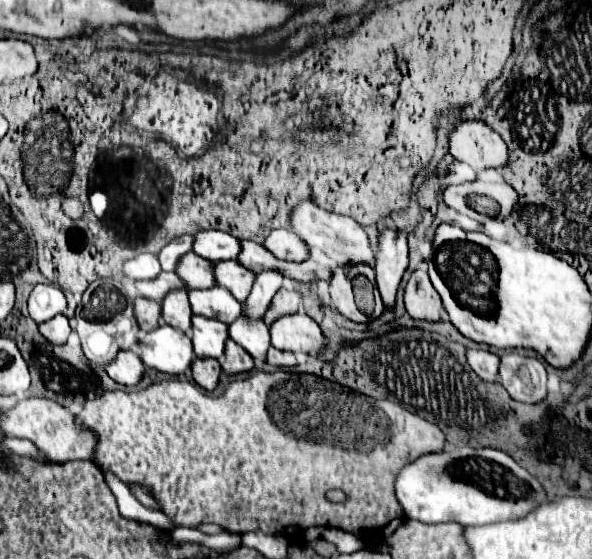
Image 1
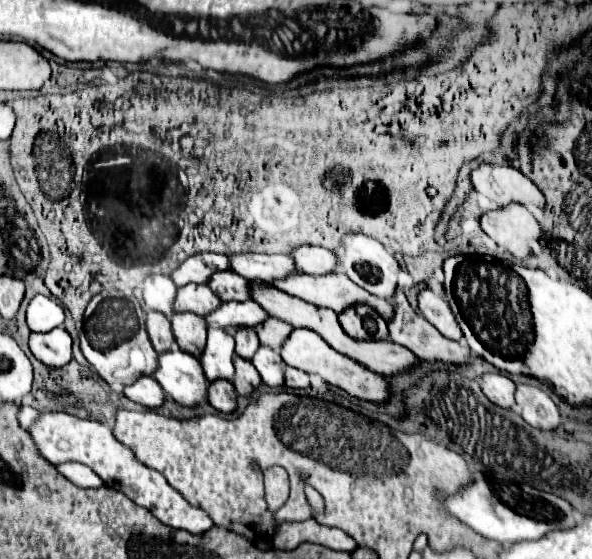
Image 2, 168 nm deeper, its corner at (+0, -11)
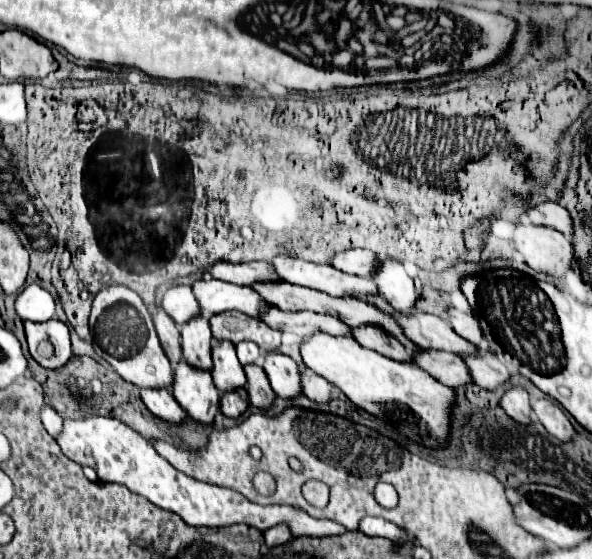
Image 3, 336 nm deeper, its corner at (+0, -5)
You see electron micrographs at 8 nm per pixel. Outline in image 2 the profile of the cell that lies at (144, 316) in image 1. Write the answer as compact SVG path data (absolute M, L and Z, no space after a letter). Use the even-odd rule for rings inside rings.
M149 310L145 326L147 326L149 340L151 340L151 344L157 352L165 352L173 346L175 338L173 338L173 332L171 332L171 322L161 312Z

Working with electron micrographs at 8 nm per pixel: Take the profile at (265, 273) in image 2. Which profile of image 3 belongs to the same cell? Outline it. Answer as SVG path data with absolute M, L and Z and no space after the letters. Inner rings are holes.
M277 256L271 260L275 272L291 284L315 288L327 292L331 296L353 296L353 298L367 298L381 294L377 290L377 282L373 278L359 278L345 274L333 266L317 266L305 260L295 260L291 256Z

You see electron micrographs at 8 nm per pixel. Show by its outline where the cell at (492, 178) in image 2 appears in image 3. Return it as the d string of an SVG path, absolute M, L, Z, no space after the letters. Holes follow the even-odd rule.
M555 202L539 204L535 208L529 208L527 210L527 216L531 218L533 224L559 230L569 240L573 240L573 220L571 220L571 214L563 206L559 206Z

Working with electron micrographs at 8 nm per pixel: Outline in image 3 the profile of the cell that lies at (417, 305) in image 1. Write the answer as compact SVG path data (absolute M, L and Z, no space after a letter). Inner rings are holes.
M451 308L449 310L449 322L451 322L453 330L461 338L467 338L473 344L479 344L481 342L483 334L481 334L481 326L479 326L479 322L477 322L475 316L469 316L469 314L463 314L463 312Z

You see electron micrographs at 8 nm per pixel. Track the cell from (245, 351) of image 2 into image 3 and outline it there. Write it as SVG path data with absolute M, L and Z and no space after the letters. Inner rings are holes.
M239 342L235 348L237 348L237 358L243 366L261 362L261 352L259 346L255 346L255 342Z

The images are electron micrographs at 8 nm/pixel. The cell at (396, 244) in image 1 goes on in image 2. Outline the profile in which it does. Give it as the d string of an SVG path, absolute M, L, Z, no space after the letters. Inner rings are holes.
M397 288L397 292L389 298L389 304L393 304L393 316L387 320L389 340L409 348L417 358L423 358L429 362L435 362L435 360L451 362L451 364L467 364L469 362L471 350L467 346L461 346L459 342L453 342L453 340L441 336L421 314L415 314L415 310L409 306L401 288Z

